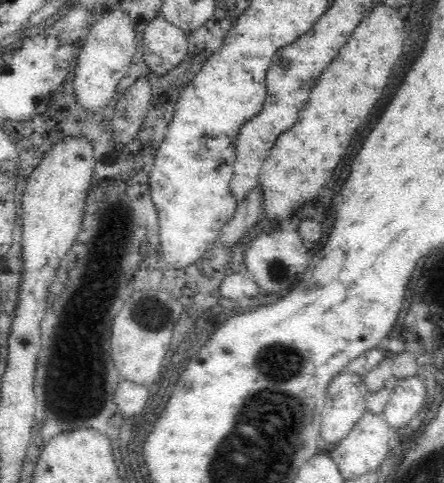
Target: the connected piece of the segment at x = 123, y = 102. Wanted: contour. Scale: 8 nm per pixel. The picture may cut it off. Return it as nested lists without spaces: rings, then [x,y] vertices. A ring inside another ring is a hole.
[[[138,78],[118,100],[110,124],[112,140],[115,144],[124,146],[136,138],[136,134],[144,125],[150,104],[152,104],[152,87],[145,78]]]

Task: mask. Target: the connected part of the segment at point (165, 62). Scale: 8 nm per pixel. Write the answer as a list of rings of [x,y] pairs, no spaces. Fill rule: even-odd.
[[[158,14],[144,28],[141,48],[146,68],[162,76],[186,58],[187,35]]]

